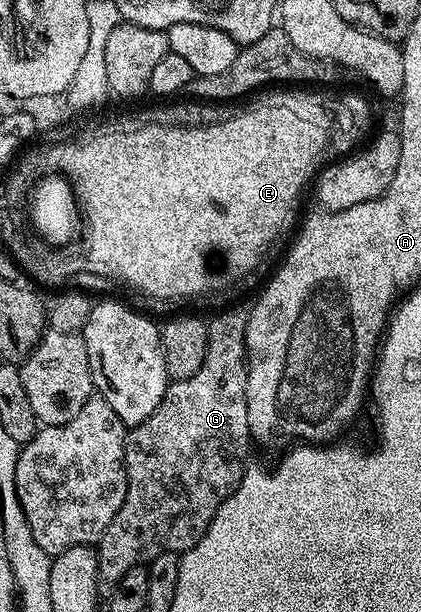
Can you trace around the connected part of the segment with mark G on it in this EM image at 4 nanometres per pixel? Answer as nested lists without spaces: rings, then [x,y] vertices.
[[[222,311],[207,322],[208,349],[204,365],[187,379],[175,379],[167,386],[160,405],[148,421],[126,432],[126,480],[128,489],[120,513],[112,517],[112,525],[98,538],[98,586],[109,593],[128,573],[143,561],[160,557],[160,553],[187,551],[208,529],[216,509],[238,488],[247,466],[246,454],[252,448],[248,425],[246,396],[246,315],[238,311]]]

